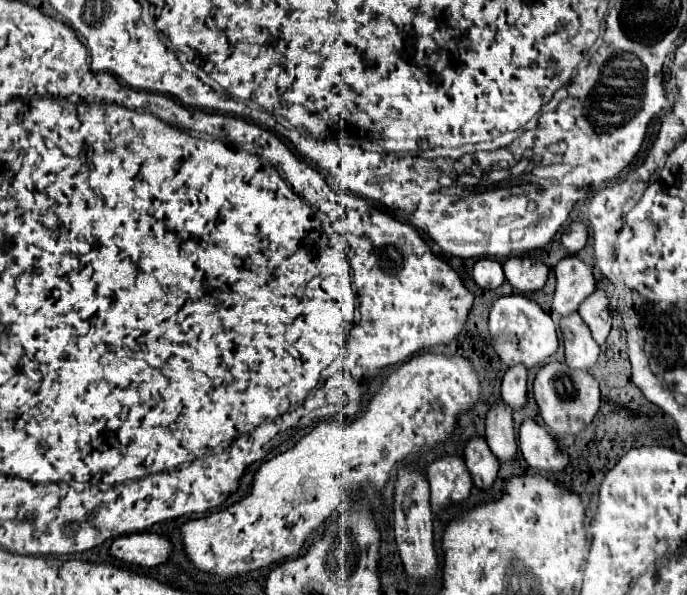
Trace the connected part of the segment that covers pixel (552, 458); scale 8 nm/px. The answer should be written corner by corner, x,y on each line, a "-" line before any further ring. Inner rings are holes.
526,418
522,422
518,442
524,460
536,470
560,472
568,464
568,452
562,450
560,442
532,418

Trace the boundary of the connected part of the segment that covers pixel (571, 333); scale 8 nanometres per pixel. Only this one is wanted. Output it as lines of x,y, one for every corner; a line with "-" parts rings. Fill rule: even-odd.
576,312
570,314
568,318
560,318
560,330
562,330
562,342
566,348
568,366
590,370
598,360
600,346
594,342
580,314

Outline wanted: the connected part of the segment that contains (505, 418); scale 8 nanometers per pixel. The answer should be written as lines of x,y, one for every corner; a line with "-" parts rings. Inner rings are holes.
498,400
490,412
486,414
486,442
496,454
500,462
506,462
514,458
516,454
516,436
514,436
514,426
512,426
512,408
504,402

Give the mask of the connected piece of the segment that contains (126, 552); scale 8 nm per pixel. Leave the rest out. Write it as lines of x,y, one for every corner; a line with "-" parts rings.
136,532
128,536
120,536
112,542
110,554
124,564
152,568
166,562
172,554
172,542
166,536

